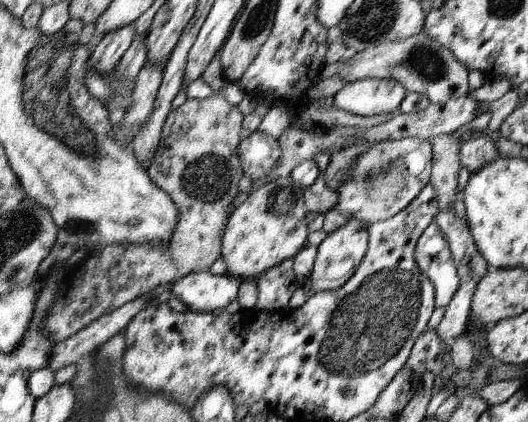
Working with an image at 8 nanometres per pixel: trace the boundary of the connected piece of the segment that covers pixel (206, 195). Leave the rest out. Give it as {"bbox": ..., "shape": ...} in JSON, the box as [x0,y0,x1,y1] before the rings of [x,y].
{"bbox":[41,94,244,343],"shape":[[[219,94],[211,98],[188,98],[183,106],[167,116],[162,130],[159,150],[153,156],[151,166],[147,168],[152,182],[160,190],[163,190],[176,204],[180,212],[180,224],[169,244],[159,246],[105,246],[101,250],[90,250],[84,259],[76,265],[67,268],[63,278],[59,280],[59,300],[49,310],[49,317],[41,324],[45,334],[49,334],[49,340],[54,343],[65,341],[87,329],[93,322],[98,321],[105,314],[113,313],[113,310],[121,309],[121,306],[140,298],[143,294],[149,294],[161,284],[169,284],[177,281],[190,273],[210,271],[213,262],[220,258],[223,252],[223,237],[225,226],[232,213],[232,205],[237,194],[239,180],[244,176],[243,164],[239,154],[239,132],[241,132],[243,114],[237,106],[232,106]]]}

